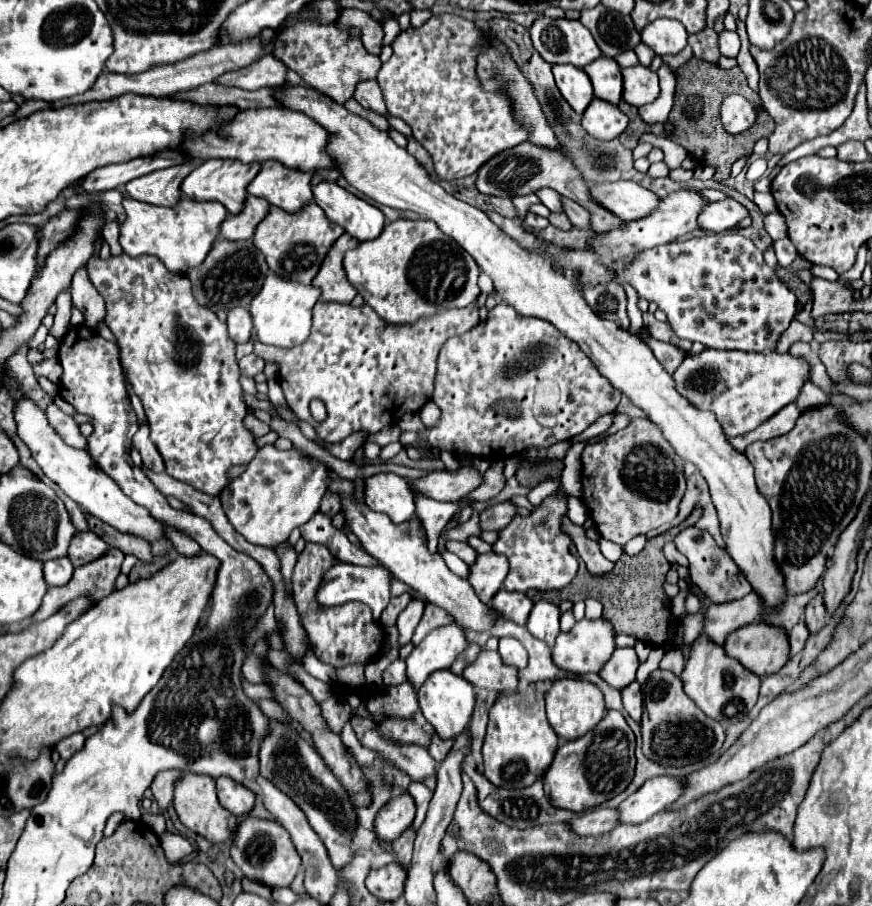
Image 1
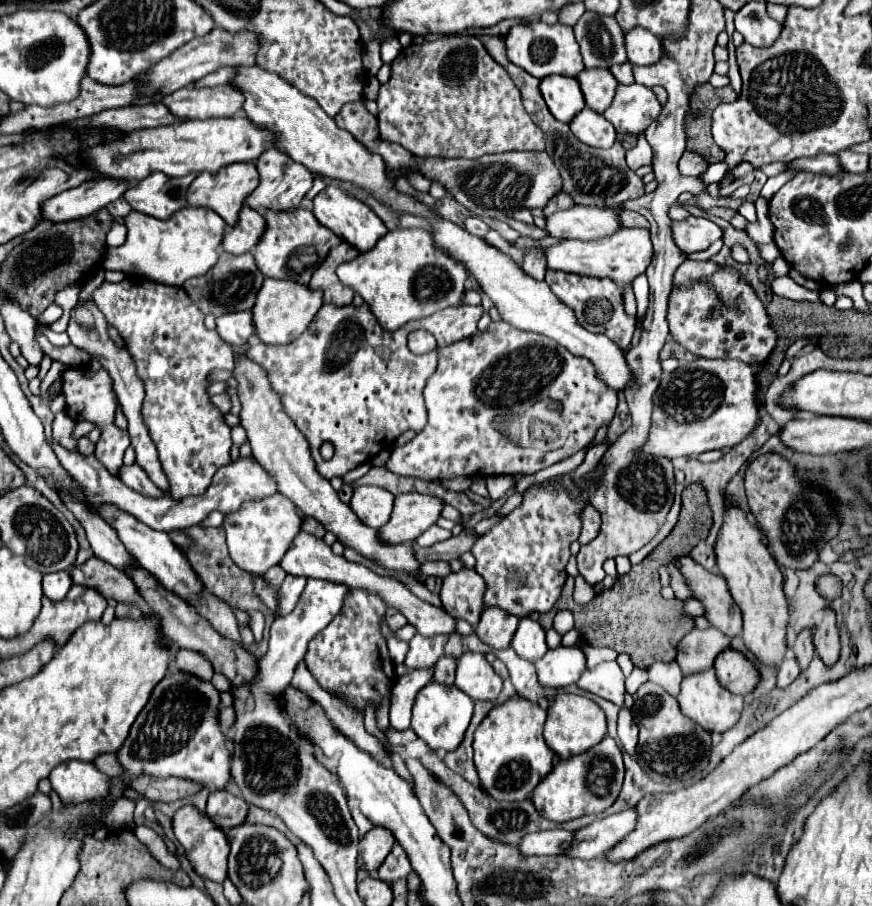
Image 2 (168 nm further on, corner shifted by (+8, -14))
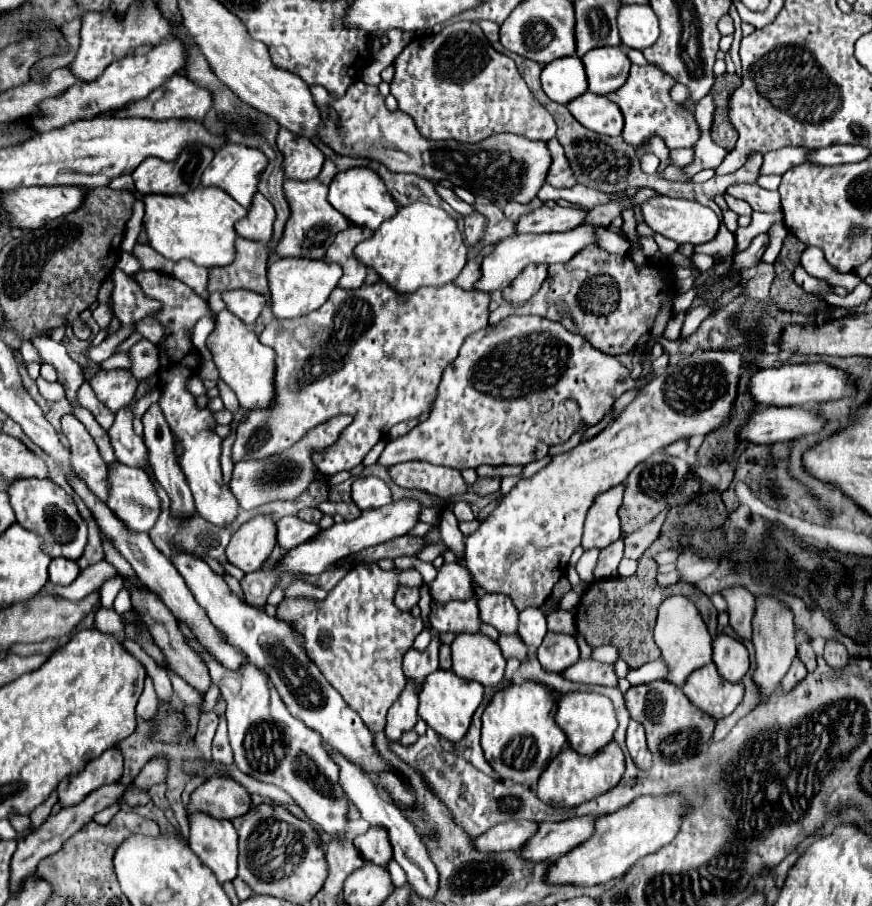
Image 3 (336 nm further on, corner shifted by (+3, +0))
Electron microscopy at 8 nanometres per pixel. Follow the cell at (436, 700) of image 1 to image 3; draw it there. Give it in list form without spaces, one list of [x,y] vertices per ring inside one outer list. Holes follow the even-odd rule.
[[[437,669],[423,683],[423,689],[419,693],[419,709],[417,711],[419,711],[419,717],[435,733],[439,733],[441,737],[455,743],[455,741],[461,741],[465,737],[465,733],[471,725],[471,717],[483,701],[483,693],[485,693],[485,687],[479,685],[477,681],[467,681],[467,679],[457,677],[453,671]]]

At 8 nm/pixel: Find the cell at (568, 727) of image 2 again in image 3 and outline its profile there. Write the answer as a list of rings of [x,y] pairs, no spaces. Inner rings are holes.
[[[567,693],[567,695],[563,695],[563,699],[559,701],[559,707],[557,707],[555,721],[565,731],[571,749],[575,749],[581,755],[593,755],[597,751],[601,751],[613,739],[613,733],[617,729],[613,705],[607,697],[603,697],[599,693]]]

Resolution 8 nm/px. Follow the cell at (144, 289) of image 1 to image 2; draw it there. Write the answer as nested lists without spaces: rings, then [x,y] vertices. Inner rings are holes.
[[[126,277],[120,283],[104,281],[92,295],[98,309],[104,313],[110,327],[118,329],[122,339],[126,341],[126,349],[134,359],[136,375],[144,383],[144,403],[142,403],[142,419],[148,427],[150,439],[156,445],[162,469],[170,483],[170,495],[174,499],[184,499],[188,495],[202,495],[212,481],[212,475],[222,467],[232,463],[230,457],[230,427],[224,421],[220,409],[210,401],[208,387],[212,385],[208,375],[214,369],[234,369],[232,347],[220,339],[216,331],[208,331],[204,327],[204,315],[198,311],[194,301],[186,295],[184,289],[154,283],[142,277]]]

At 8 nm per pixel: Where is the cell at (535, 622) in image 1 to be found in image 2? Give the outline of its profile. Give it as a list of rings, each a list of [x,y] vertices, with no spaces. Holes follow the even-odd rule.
[[[528,617],[520,619],[518,631],[512,639],[514,651],[528,661],[538,661],[546,655],[548,645],[546,645],[546,631],[538,621],[532,621]]]

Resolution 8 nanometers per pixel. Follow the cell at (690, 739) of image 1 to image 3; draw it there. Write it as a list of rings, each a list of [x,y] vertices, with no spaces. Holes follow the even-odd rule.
[[[653,681],[629,687],[623,697],[627,711],[631,713],[631,719],[645,727],[647,745],[655,759],[667,763],[681,763],[703,753],[709,747],[715,721],[711,715],[695,707],[679,687],[667,685],[667,681]]]

